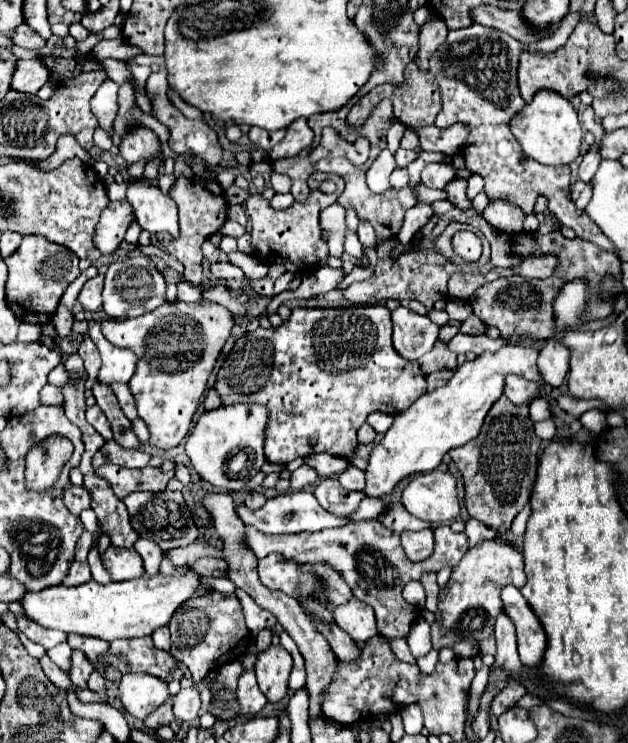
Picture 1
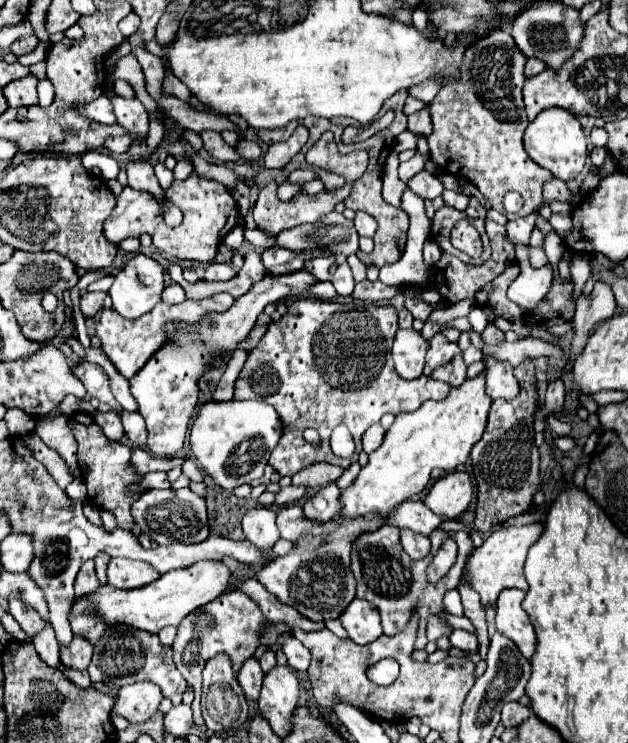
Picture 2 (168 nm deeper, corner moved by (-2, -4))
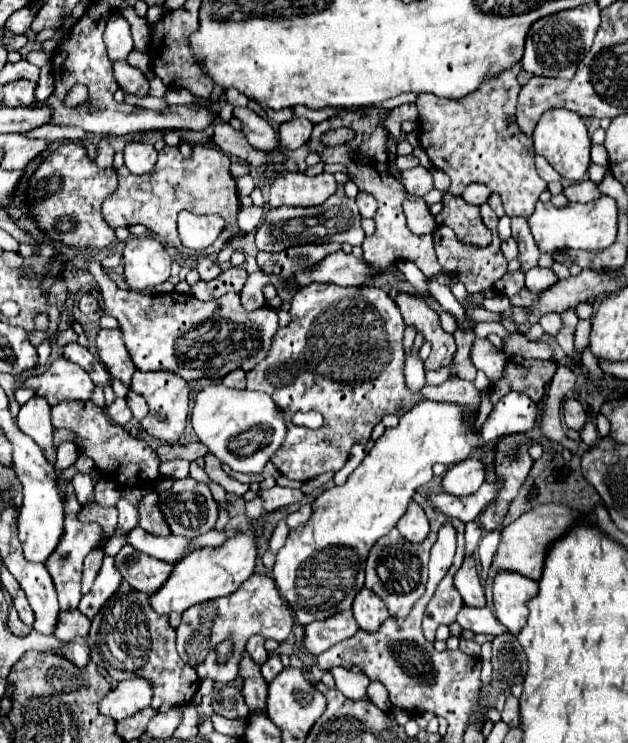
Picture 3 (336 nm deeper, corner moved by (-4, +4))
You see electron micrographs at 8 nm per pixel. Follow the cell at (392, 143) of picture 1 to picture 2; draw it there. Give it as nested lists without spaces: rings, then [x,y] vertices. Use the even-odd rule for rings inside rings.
[[[392,151],[388,161],[386,161],[386,167],[384,167],[384,189],[382,189],[382,195],[384,199],[394,205],[394,207],[402,207],[402,193],[406,191],[406,183],[400,181],[398,177],[398,153]]]

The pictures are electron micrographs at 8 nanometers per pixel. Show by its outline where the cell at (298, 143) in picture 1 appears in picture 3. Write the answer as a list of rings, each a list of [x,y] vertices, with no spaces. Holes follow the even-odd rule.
[[[290,119],[282,123],[278,129],[278,137],[280,137],[278,151],[294,151],[302,147],[310,137],[312,127],[314,125],[308,119]]]

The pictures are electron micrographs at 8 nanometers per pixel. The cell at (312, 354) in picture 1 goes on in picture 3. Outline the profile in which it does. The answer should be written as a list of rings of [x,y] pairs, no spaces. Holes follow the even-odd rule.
[[[312,283],[306,287],[300,287],[292,301],[290,301],[290,315],[292,321],[286,327],[280,327],[274,335],[274,343],[270,345],[270,355],[254,367],[254,371],[246,373],[246,389],[252,391],[264,391],[268,393],[278,409],[284,413],[286,419],[286,439],[280,445],[280,449],[272,455],[272,463],[276,469],[296,481],[308,481],[320,473],[326,471],[338,471],[344,467],[350,447],[356,443],[366,443],[370,439],[370,433],[376,423],[382,421],[386,413],[402,413],[410,409],[420,399],[432,399],[432,401],[448,401],[458,405],[474,405],[478,409],[480,405],[480,393],[474,387],[474,383],[450,377],[442,385],[424,385],[422,391],[410,391],[404,381],[404,347],[402,347],[402,335],[404,335],[404,321],[402,315],[392,301],[388,293],[376,287],[338,287],[330,283]],[[306,411],[318,411],[324,417],[324,425],[320,429],[308,429],[290,423],[290,417],[294,413],[306,413]]]

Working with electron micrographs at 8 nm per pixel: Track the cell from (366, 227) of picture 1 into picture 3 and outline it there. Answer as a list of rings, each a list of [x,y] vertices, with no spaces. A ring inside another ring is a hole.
[[[358,193],[358,197],[356,197],[356,205],[358,205],[362,217],[372,219],[372,217],[376,215],[376,199],[374,199],[370,193]]]

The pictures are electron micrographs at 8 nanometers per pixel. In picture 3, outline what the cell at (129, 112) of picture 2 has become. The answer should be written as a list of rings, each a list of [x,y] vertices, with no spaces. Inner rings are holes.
[[[126,61],[114,63],[114,77],[116,77],[118,87],[124,93],[130,93],[130,95],[136,95],[136,97],[148,95],[148,89],[150,89],[148,79],[140,73],[140,69],[130,67]]]

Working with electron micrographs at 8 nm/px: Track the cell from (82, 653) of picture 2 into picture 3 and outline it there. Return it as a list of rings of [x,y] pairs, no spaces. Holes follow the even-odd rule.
[[[78,609],[74,611],[60,611],[60,617],[58,617],[58,625],[56,625],[56,631],[54,635],[64,641],[64,643],[70,643],[78,637],[86,639],[90,631],[90,619],[86,615],[82,615]]]

